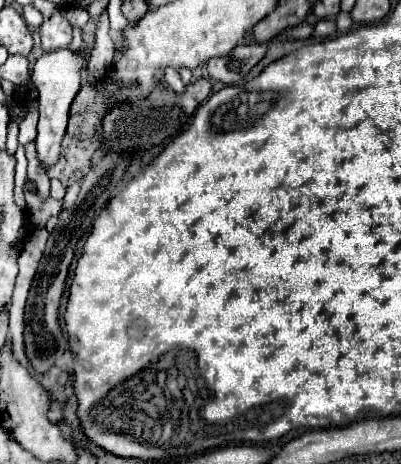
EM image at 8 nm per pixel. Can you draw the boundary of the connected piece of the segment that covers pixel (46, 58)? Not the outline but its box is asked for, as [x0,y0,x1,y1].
[32,50,84,170]

